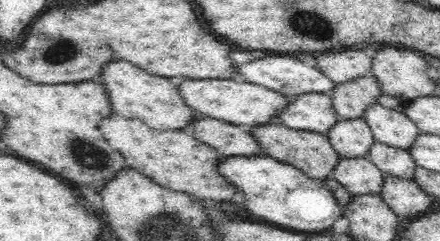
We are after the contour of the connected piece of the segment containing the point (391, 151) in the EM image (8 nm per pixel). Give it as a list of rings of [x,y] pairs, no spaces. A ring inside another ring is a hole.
[[[381,142],[372,143],[366,157],[384,174],[398,178],[411,179],[418,167],[406,149],[397,149]]]

